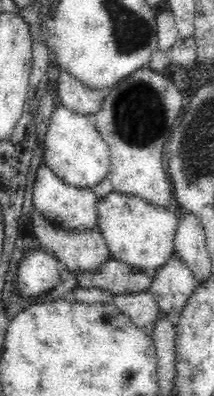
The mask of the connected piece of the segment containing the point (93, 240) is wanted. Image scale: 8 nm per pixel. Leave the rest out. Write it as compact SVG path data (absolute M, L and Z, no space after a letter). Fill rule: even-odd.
M33 206L30 207L28 215L30 215L30 219L28 219L28 225L24 225L24 227L30 231L30 235L40 242L42 248L52 252L59 259L63 268L72 271L72 273L96 271L96 267L100 267L100 263L104 263L111 255L108 243L104 240L98 227L82 229L82 231L66 231L63 227L58 227L46 219Z

